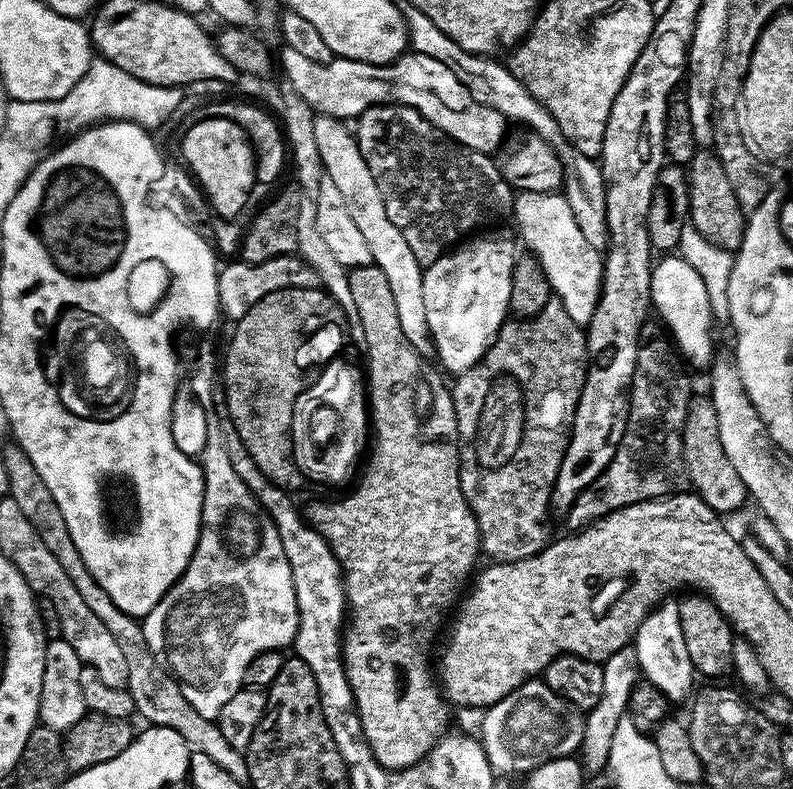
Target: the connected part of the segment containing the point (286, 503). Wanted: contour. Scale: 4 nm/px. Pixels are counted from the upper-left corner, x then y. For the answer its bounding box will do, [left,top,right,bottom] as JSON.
[229,447,346,660]

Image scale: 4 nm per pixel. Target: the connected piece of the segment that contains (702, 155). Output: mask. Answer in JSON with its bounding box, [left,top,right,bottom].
[686,150,746,253]

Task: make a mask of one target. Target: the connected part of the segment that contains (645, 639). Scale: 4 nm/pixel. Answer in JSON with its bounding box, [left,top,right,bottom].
[634,599,694,701]

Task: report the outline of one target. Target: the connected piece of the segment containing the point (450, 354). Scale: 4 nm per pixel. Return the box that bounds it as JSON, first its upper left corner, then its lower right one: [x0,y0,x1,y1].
[422,236,517,374]

